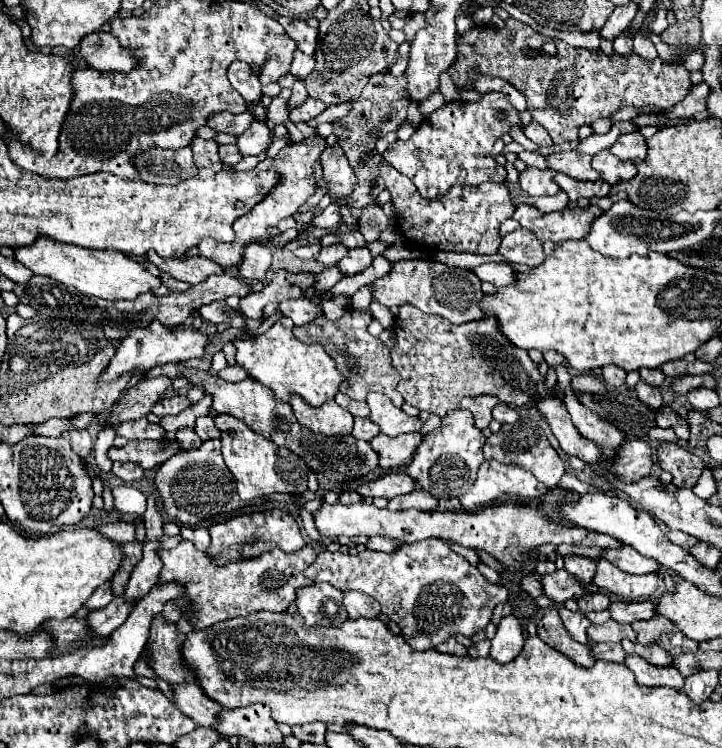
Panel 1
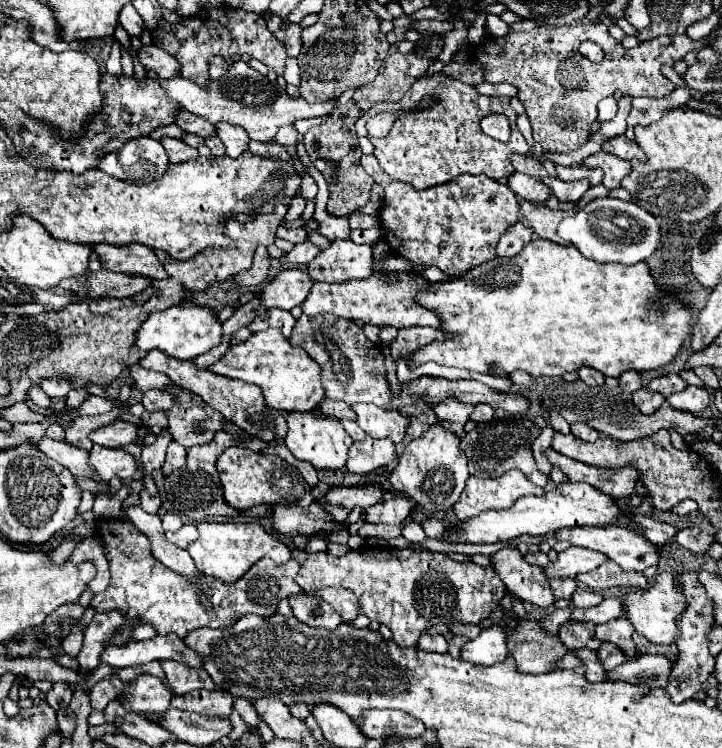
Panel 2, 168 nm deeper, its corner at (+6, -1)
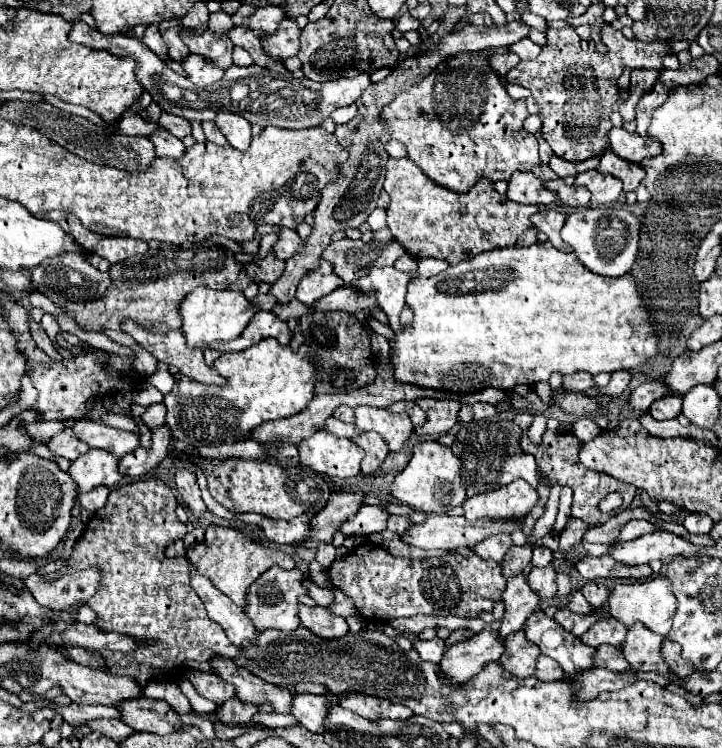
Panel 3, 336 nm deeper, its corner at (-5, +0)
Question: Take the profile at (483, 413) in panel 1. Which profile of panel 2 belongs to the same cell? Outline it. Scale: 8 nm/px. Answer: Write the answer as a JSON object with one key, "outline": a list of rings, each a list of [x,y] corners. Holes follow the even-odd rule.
{"outline":[[[448,398],[440,404],[434,406],[434,414],[436,414],[436,420],[440,424],[446,426],[446,430],[452,430],[454,434],[460,434],[464,424],[468,422],[468,416],[474,408],[464,404],[464,402],[458,402],[456,398]]]}

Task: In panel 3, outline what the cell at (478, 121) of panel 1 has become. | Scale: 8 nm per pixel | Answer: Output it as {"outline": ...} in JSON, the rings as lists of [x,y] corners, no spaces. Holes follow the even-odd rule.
{"outline":[[[491,51],[461,53],[459,57],[449,57],[449,61],[439,63],[425,79],[399,93],[395,101],[383,107],[381,121],[391,131],[391,139],[399,141],[407,149],[407,157],[437,185],[465,193],[475,185],[479,177],[491,181],[509,179],[515,171],[531,171],[541,163],[537,153],[537,137],[527,133],[523,121],[529,111],[525,101],[511,99],[499,79],[499,75],[489,67]]]}

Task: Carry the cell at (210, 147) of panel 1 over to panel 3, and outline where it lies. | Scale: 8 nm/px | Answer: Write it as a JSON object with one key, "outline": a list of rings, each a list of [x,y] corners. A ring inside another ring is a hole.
{"outline":[[[157,131],[155,135],[151,135],[151,141],[155,143],[155,153],[157,157],[181,157],[185,153],[185,145],[181,139],[177,139],[175,135],[171,135],[169,131]]]}

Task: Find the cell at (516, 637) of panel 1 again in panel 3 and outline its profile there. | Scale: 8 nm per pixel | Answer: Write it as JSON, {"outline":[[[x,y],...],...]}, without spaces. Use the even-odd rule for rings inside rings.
{"outline":[[[485,629],[473,635],[471,639],[451,645],[439,665],[443,673],[451,677],[453,685],[455,679],[469,681],[475,673],[479,673],[479,669],[483,669],[483,665],[499,661],[503,653],[505,653],[505,641],[501,639],[499,631]]]}

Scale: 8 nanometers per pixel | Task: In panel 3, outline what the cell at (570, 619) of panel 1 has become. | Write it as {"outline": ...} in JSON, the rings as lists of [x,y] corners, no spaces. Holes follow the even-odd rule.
{"outline":[[[607,617],[603,621],[597,621],[589,631],[585,631],[581,635],[581,641],[591,647],[599,647],[603,643],[621,647],[625,641],[625,633],[627,633],[627,627],[621,621],[617,621],[615,617]]]}

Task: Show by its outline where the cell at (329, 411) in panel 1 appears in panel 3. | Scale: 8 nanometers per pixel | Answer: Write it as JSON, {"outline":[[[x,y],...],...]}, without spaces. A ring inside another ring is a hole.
{"outline":[[[325,429],[303,439],[297,449],[301,465],[339,479],[355,477],[359,473],[359,463],[365,457],[363,449],[357,443],[351,439],[339,439]]]}

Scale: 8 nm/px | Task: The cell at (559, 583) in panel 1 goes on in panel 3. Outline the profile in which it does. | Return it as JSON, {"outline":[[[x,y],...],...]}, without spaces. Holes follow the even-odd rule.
{"outline":[[[499,535],[499,537],[489,537],[487,541],[481,541],[477,547],[473,547],[475,555],[483,557],[483,559],[493,559],[497,563],[501,563],[505,559],[505,555],[511,549],[511,537],[507,535]]]}

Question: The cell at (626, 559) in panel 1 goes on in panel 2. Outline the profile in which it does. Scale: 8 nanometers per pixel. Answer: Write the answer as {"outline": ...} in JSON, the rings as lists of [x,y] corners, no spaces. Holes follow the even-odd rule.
{"outline":[[[570,546],[568,550],[558,554],[558,560],[548,562],[548,566],[544,566],[542,570],[544,570],[544,576],[548,580],[552,580],[552,578],[574,578],[580,572],[594,570],[604,560],[606,560],[604,554],[598,554],[594,550],[584,550],[578,546]]]}

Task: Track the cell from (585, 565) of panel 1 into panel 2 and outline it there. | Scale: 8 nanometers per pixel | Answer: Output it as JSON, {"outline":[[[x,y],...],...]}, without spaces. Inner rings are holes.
{"outline":[[[552,578],[550,588],[556,600],[572,600],[572,594],[576,590],[576,580],[572,578]]]}

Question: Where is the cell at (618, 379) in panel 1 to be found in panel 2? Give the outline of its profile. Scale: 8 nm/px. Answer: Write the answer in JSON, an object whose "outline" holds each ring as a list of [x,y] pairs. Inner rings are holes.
{"outline":[[[580,368],[578,378],[584,380],[584,384],[588,384],[588,386],[602,386],[604,384],[604,374],[594,368]]]}

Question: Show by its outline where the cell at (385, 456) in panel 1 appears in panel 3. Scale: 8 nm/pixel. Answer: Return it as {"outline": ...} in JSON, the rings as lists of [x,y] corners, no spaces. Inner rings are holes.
{"outline":[[[375,431],[363,433],[363,435],[355,437],[353,441],[365,451],[365,459],[361,461],[361,471],[365,475],[375,473],[381,467],[381,463],[387,459],[387,455],[391,453],[387,443],[383,441],[383,437],[379,433],[375,433]]]}

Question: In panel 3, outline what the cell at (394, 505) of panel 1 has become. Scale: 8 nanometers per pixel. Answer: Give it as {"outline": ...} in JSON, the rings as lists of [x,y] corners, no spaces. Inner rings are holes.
{"outline":[[[365,505],[355,517],[347,519],[341,525],[341,531],[345,535],[353,535],[353,533],[361,533],[361,535],[371,535],[371,533],[381,533],[387,529],[387,519],[389,513],[373,507],[373,505]]]}

